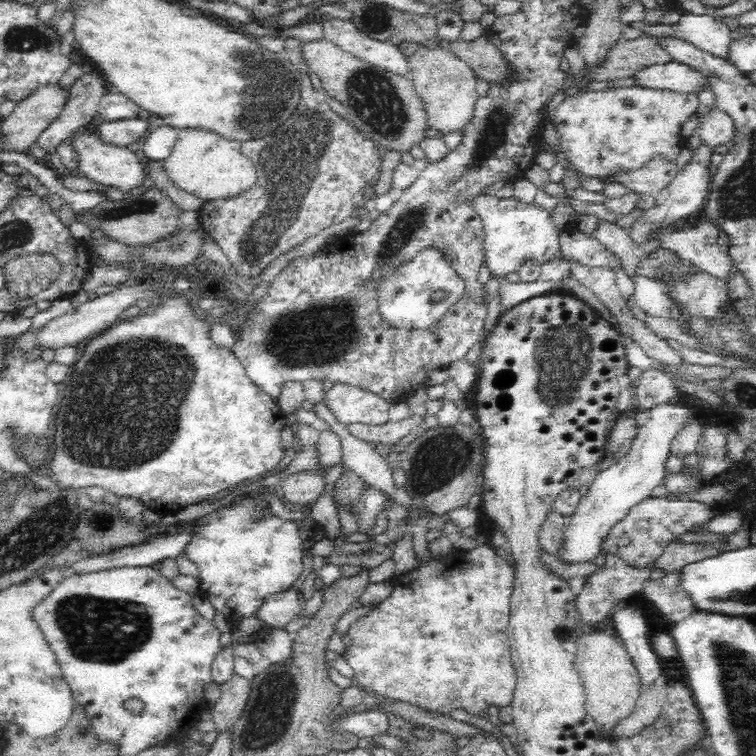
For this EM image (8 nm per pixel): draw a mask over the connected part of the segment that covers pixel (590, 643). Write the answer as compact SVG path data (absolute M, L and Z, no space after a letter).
M588 632L579 634L576 638L577 654L574 662L574 669L578 673L579 679L585 690L584 708L586 712L593 718L600 730L605 733L607 739L612 736L613 727L621 720L630 716L634 704L636 704L641 693L640 675L632 663L628 652L624 650L624 646L612 638L608 632Z

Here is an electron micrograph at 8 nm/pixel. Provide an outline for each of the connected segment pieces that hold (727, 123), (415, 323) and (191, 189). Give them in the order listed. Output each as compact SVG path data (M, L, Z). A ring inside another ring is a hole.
M715 107L702 118L697 134L702 144L714 149L716 146L730 143L736 138L736 126L726 112Z
M422 250L414 260L396 266L394 270L378 278L376 303L382 318L393 327L406 330L424 330L439 321L446 311L460 300L464 292L464 281L456 275L443 255L438 250ZM432 292L448 292L441 302L434 302Z
M202 128L177 129L177 140L170 156L164 159L164 169L176 187L202 201L236 197L257 180L254 161L234 150L226 138Z

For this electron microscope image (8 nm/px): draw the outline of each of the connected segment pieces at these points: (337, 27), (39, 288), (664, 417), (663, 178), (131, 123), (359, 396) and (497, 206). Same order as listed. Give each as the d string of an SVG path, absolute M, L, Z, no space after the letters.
M320 16L319 20L324 38L344 52L391 73L408 75L408 61L397 45L364 36L349 20L331 16Z
M50 253L20 254L4 264L5 287L19 298L27 299L46 290L60 271L61 264Z
M668 402L649 410L647 423L640 427L637 439L632 441L624 458L596 475L588 493L580 499L574 514L570 514L556 557L564 564L584 564L592 562L602 552L605 536L612 527L628 514L630 508L650 497L652 490L663 483L667 474L665 461L671 454L670 440L674 439L676 432L680 430L680 424L684 424L684 420L691 415L694 417L696 414L688 411L686 406Z
M652 159L646 163L644 168L640 168L636 172L616 174L605 182L620 183L630 191L656 197L664 188L668 187L668 184L673 182L676 174L676 161Z
M137 117L118 122L97 122L91 126L91 129L106 143L128 147L148 132L148 125L149 122Z
M335 382L333 385L332 389L326 393L325 400L327 400L327 407L334 413L339 422L347 426L354 422L360 424L384 424L384 422L388 422L389 401L352 384Z
M482 194L473 200L473 207L483 221L483 231L486 236L485 262L487 263L491 276L498 280L504 279L509 273L516 273L518 268L520 268L520 264L527 259L544 265L552 261L556 256L561 255L558 234L560 234L563 227L575 228L570 219L571 214L568 213L568 219L562 227L556 228L556 225L548 219L550 212L542 209L536 202L526 204L516 201L514 197L499 199L495 195Z

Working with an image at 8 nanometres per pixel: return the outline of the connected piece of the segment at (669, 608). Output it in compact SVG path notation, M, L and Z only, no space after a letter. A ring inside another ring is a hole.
M678 573L667 574L658 580L644 580L641 593L658 608L669 623L683 620L695 610L692 597L684 590Z

